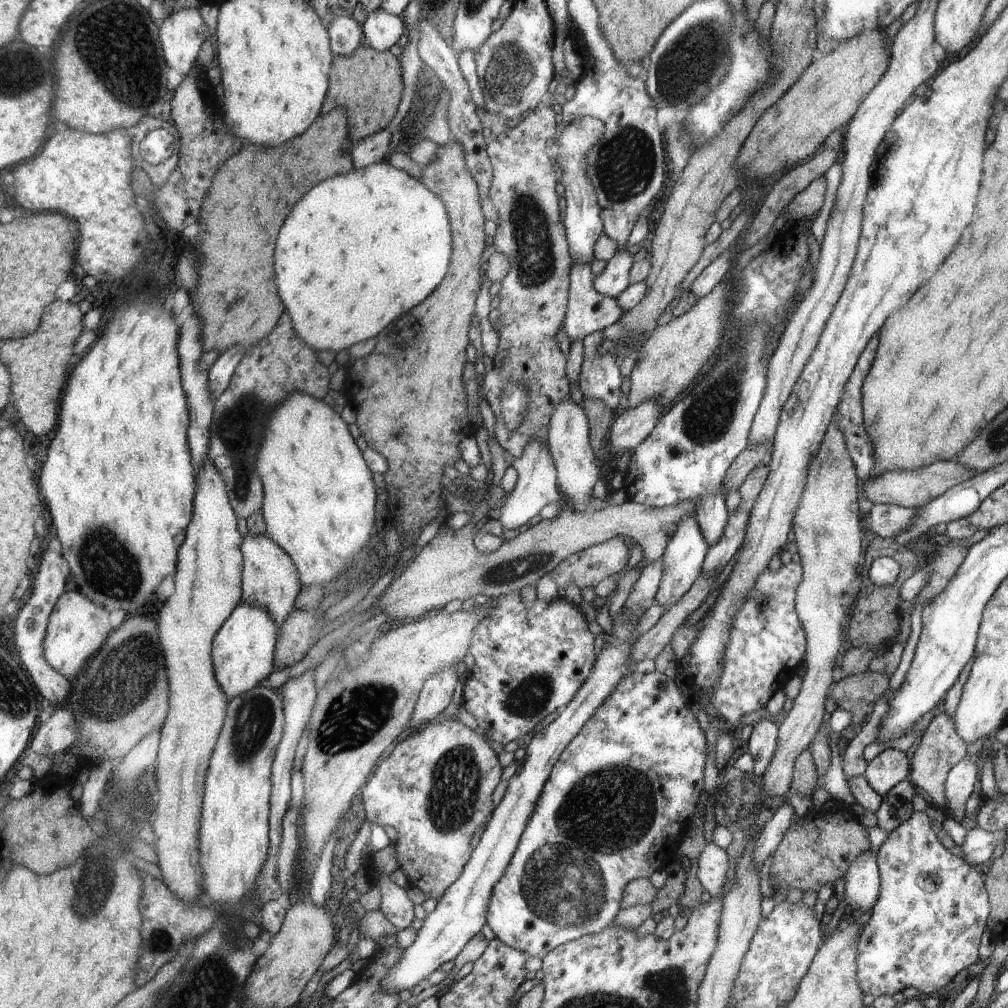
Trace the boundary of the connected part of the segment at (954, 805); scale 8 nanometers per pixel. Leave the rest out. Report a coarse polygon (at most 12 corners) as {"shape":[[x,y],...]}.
{"shape":[[967,756],[947,772],[946,817],[961,820],[979,766]]}

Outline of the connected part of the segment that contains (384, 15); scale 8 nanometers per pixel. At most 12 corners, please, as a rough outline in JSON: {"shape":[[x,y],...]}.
{"shape":[[381,7],[362,22],[371,48],[393,46],[406,26]]}

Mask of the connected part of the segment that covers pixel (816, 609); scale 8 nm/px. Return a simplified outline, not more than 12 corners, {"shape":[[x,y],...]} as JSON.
{"shape":[[836,423],[794,518],[799,692],[760,776],[785,797],[822,722],[862,582],[857,476]]}

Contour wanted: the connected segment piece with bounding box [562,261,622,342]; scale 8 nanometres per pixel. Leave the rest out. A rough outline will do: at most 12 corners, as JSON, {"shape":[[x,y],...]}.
{"shape":[[590,262],[570,264],[562,328],[570,342],[621,316],[615,299],[593,288]]}

